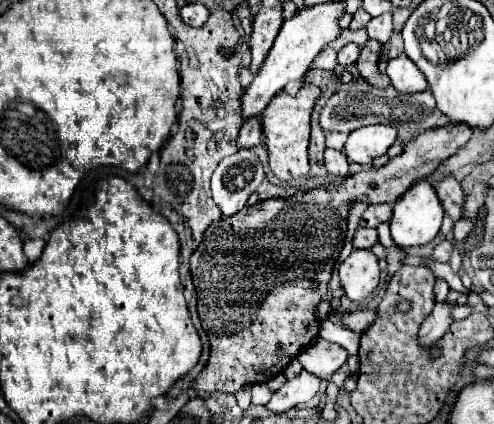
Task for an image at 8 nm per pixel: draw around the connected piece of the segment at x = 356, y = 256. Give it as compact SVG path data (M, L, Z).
M353 251L339 267L341 287L345 297L353 303L365 301L379 285L379 263L371 251Z

